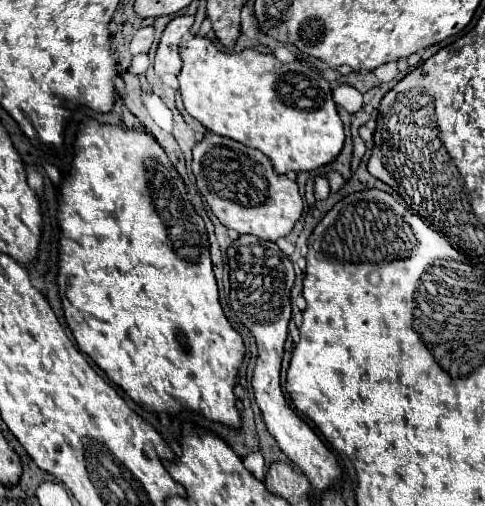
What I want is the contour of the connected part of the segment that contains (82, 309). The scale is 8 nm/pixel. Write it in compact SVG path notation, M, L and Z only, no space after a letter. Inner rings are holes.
M88 120L88 122L84 122L84 124L82 124L82 126L80 126L80 130L78 130L78 136L76 136L76 156L74 156L74 168L72 168L72 172L70 172L70 176L66 176L66 178L64 178L64 180L62 180L62 186L60 186L60 190L58 190L58 194L60 194L60 198L58 198L58 200L60 200L60 204L58 204L58 222L60 222L60 230L62 230L62 238L60 238L60 274L58 274L58 288L60 288L60 296L62 296L62 306L64 306L64 314L66 314L66 320L68 320L68 324L70 324L70 328L72 328L72 334L74 334L74 338L76 338L76 342L78 342L78 348L80 348L80 350L82 350L82 352L84 352L84 354L88 354L88 356L90 356L90 358L92 358L92 360L94 360L94 362L96 362L96 366L98 366L98 368L100 368L100 370L104 370L104 372L106 372L106 376L108 376L108 378L110 378L110 380L112 380L112 382L114 382L114 384L116 384L116 386L120 386L120 388L122 388L122 390L124 390L124 392L126 392L126 394L128 394L128 396L130 396L130 398L132 398L132 400L134 400L134 402L136 402L136 404L138 404L138 406L142 406L142 408L144 408L144 410L148 410L148 412L166 412L166 414L180 414L180 412L182 412L182 410L188 410L188 412L198 412L198 414L202 414L202 416L204 416L204 418L206 418L206 420L210 420L210 422L220 422L220 424L224 424L224 426L228 426L228 428L234 428L234 430L240 430L240 414L238 414L238 410L236 410L236 396L234 396L234 386L236 386L236 376L238 376L238 370L240 370L240 364L242 364L242 360L244 360L244 354L246 354L246 348L244 348L244 340L242 340L242 336L240 336L240 334L238 334L238 332L236 332L236 330L234 330L234 328L232 328L232 326L230 326L230 322L228 322L228 320L226 320L226 316L224 316L224 312L222 312L222 306L220 306L220 300L218 300L218 286L216 286L216 278L214 278L214 272L212 272L212 260L210 260L210 250L208 250L208 236L206 236L206 228L204 228L204 220L202 220L202 218L200 218L200 216L198 216L198 214L196 214L196 212L194 212L194 208L192 208L192 204L190 204L190 200L188 200L188 196L186 196L186 188L184 188L184 182L182 182L182 180L180 180L180 176L178 176L178 172L176 172L176 170L174 170L174 168L172 168L172 164L170 164L170 160L168 160L168 156L166 156L166 154L164 154L164 150L162 150L162 146L160 146L160 144L158 144L158 142L156 142L156 140L154 140L154 136L150 136L150 134L148 134L148 132L136 132L136 130L130 130L130 128L116 128L116 126L102 126L102 124L98 124L98 122L96 122L96 120ZM150 168L152 168L152 170L154 170L154 172L156 172L156 174L158 174L158 172L160 172L160 174L162 174L162 176L160 176L160 178L162 178L162 180L158 180L158 182L164 182L164 180L168 180L168 194L170 194L170 192L172 192L172 200L174 200L174 192L176 192L176 190L178 190L178 196L176 196L176 198L178 198L178 212L176 212L176 210L174 210L174 208L168 208L168 206L166 206L166 220L162 220L162 216L160 216L160 214L158 214L158 211L157 211L157 210L156 210L156 204L158 204L158 208L164 208L164 200L162 200L162 198L164 198L164 190L154 190L154 202L152 202L152 190L150 190Z

